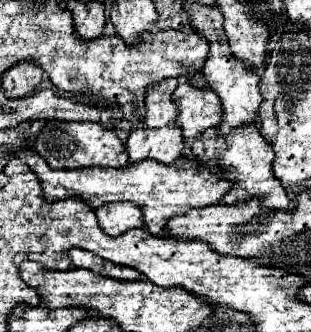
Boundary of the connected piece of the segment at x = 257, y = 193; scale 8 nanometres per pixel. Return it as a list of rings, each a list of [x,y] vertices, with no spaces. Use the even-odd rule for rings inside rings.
[[[254,123],[254,127],[242,127],[242,131],[234,131],[234,135],[228,135],[226,139],[218,139],[218,135],[214,135],[214,131],[218,131],[218,127],[212,127],[212,129],[206,129],[192,145],[192,151],[196,155],[196,159],[200,163],[204,163],[216,177],[220,179],[226,179],[226,181],[232,181],[232,189],[224,195],[224,203],[226,205],[234,205],[238,201],[248,201],[252,197],[262,197],[262,205],[268,207],[268,209],[290,209],[292,207],[292,201],[288,199],[282,183],[278,183],[278,179],[274,177],[274,171],[272,171],[272,161],[274,161],[274,151],[270,147],[270,143],[266,143],[266,139],[262,137],[262,133],[258,131],[256,127],[258,123]]]

